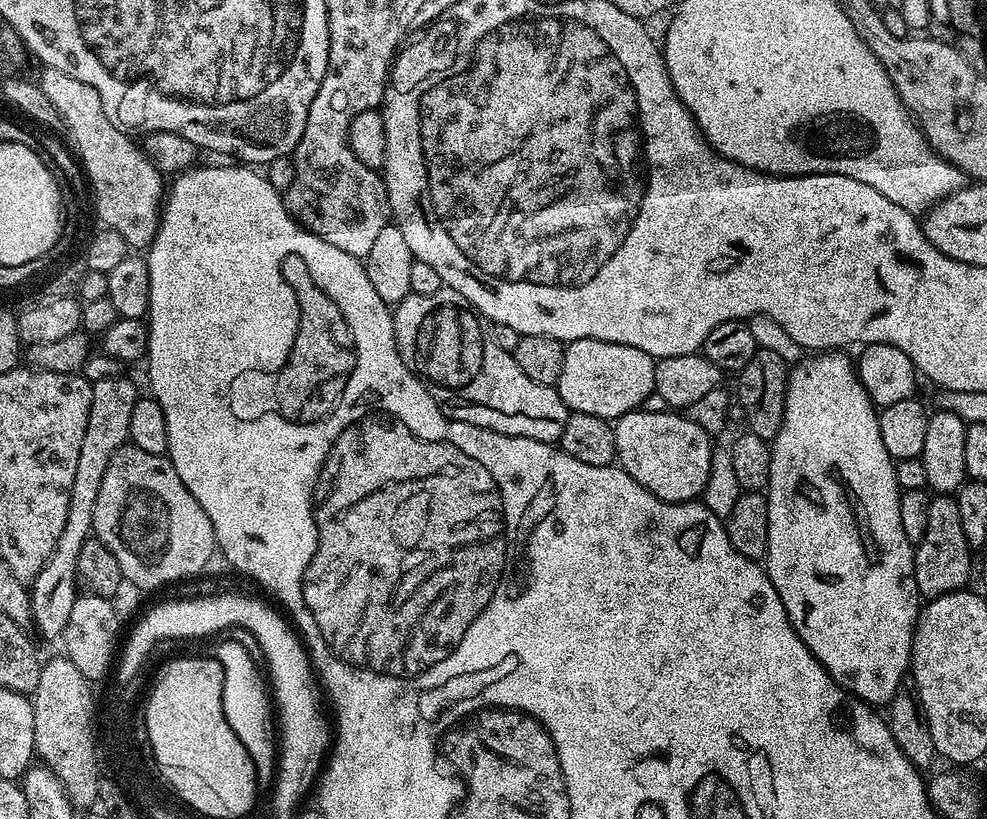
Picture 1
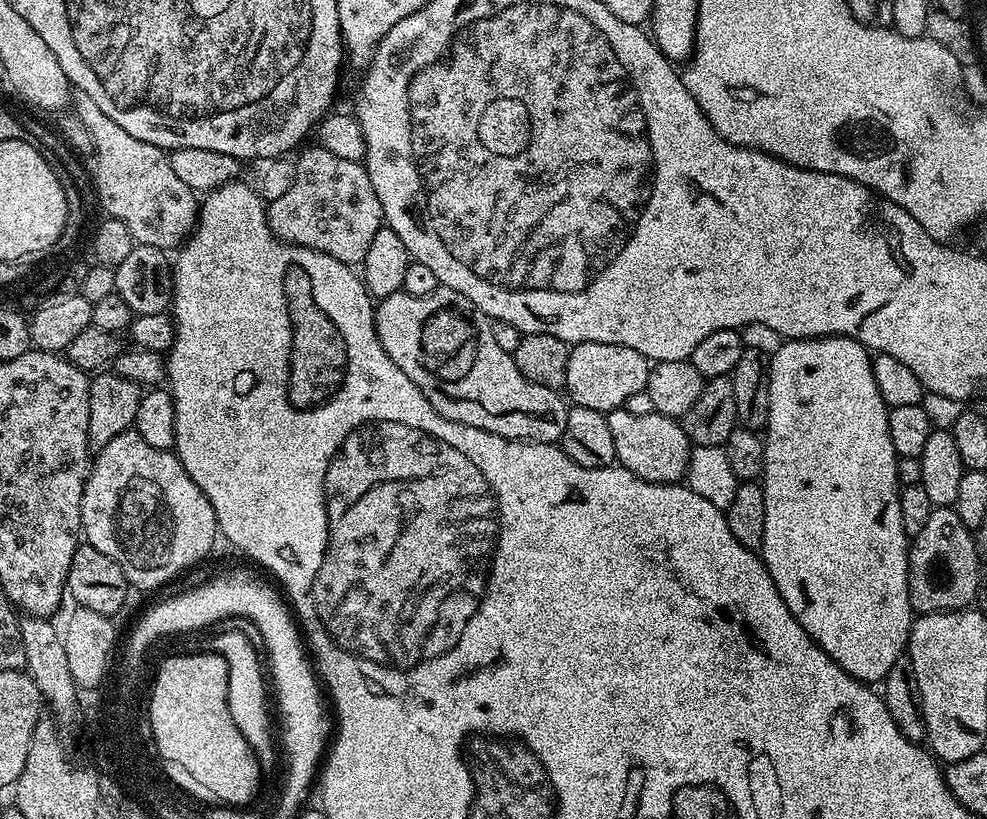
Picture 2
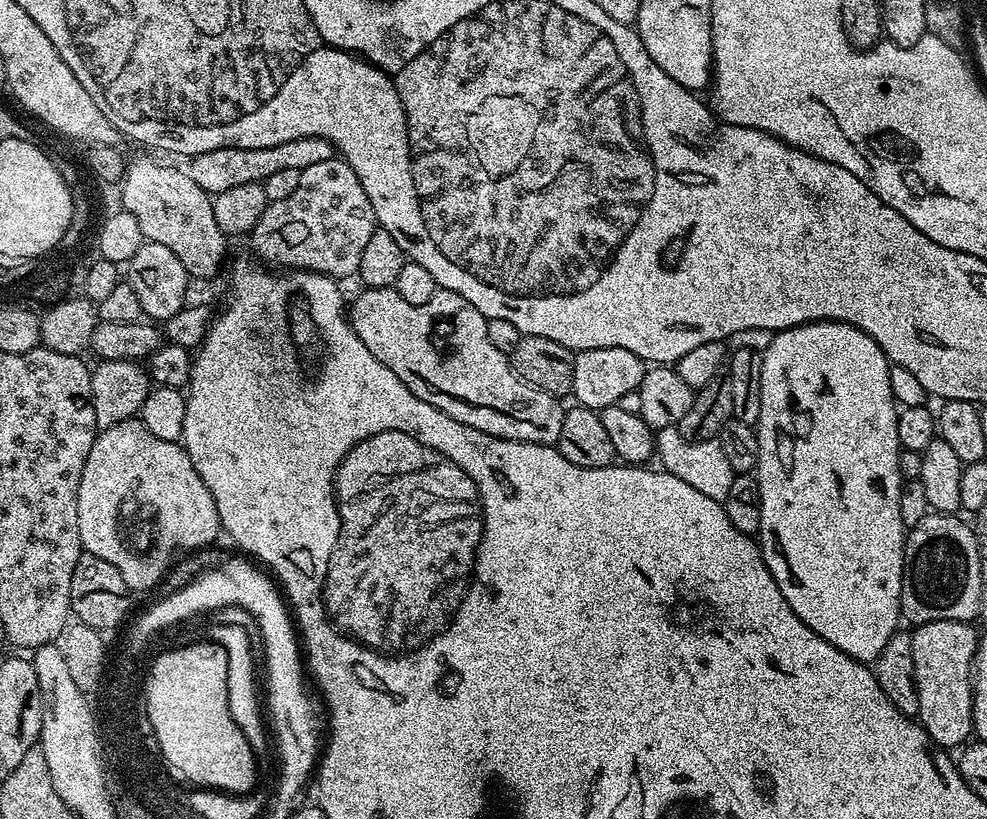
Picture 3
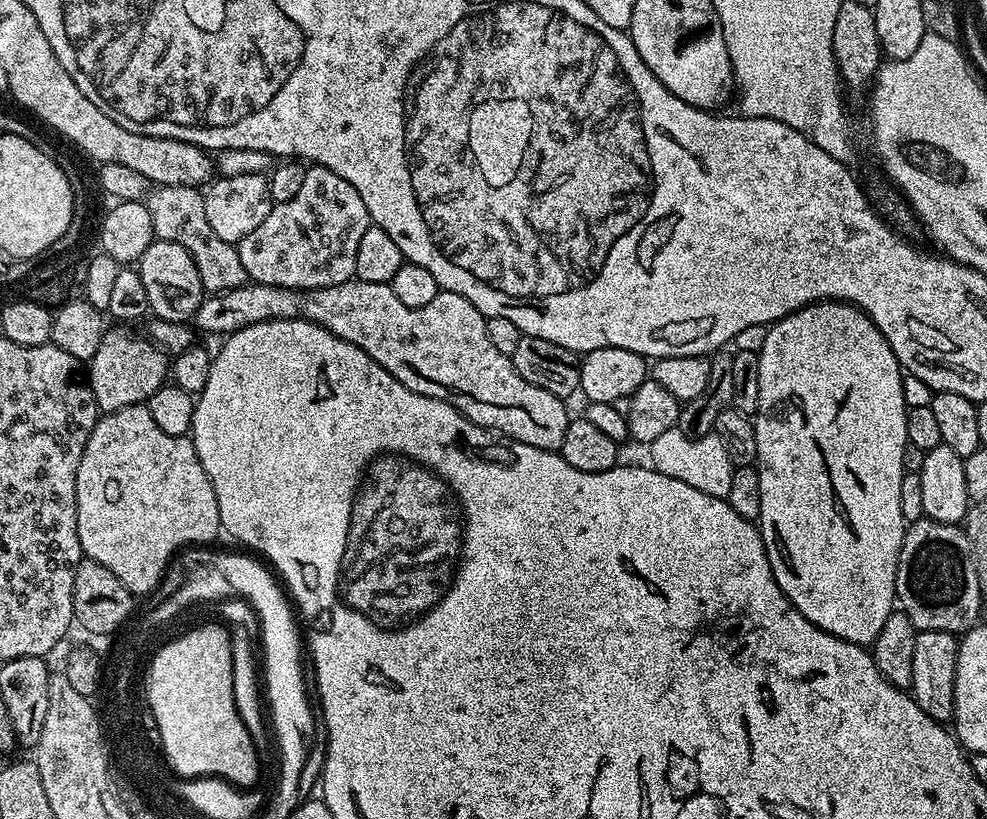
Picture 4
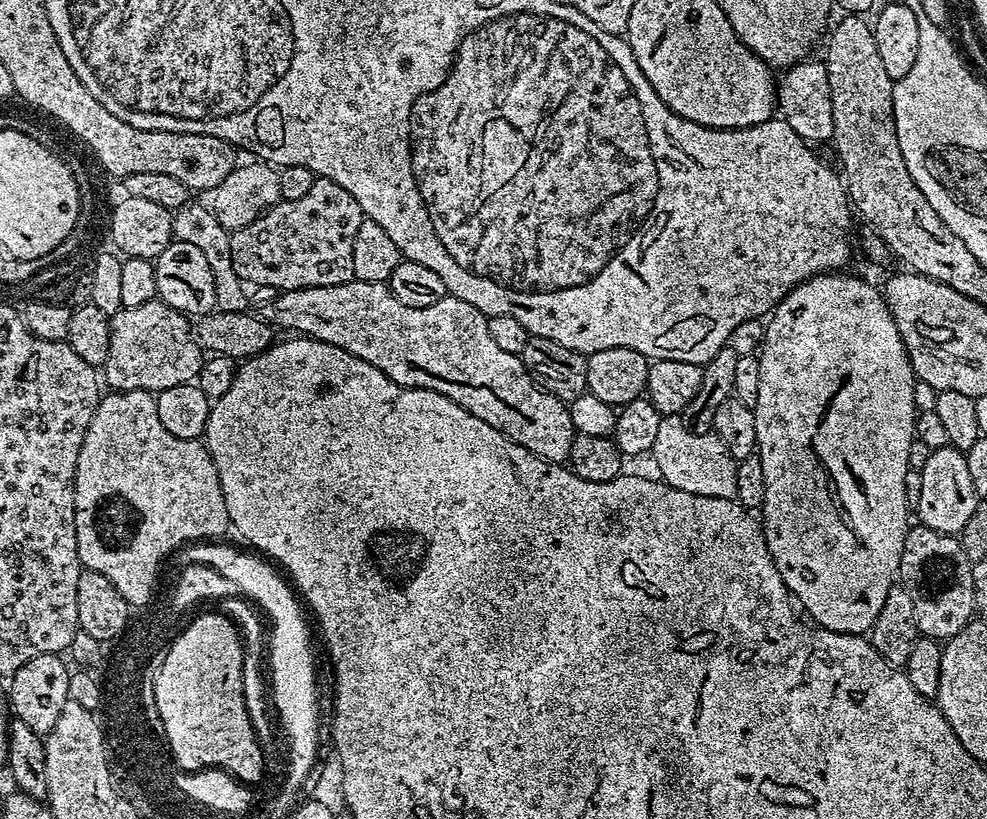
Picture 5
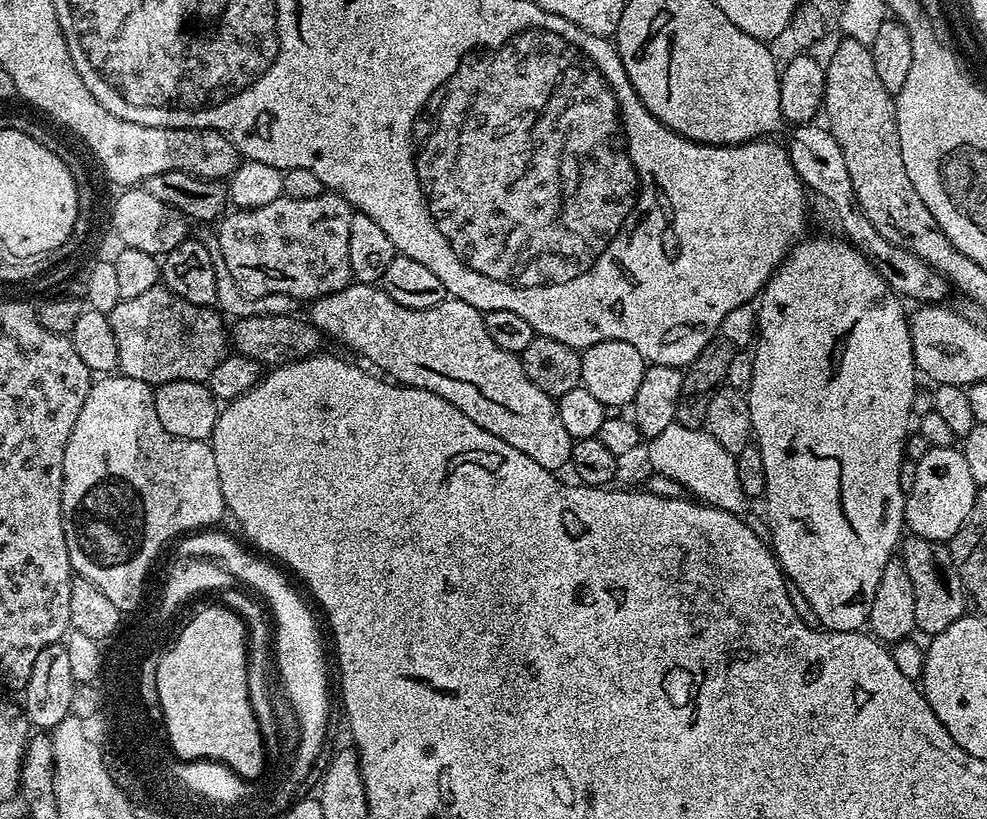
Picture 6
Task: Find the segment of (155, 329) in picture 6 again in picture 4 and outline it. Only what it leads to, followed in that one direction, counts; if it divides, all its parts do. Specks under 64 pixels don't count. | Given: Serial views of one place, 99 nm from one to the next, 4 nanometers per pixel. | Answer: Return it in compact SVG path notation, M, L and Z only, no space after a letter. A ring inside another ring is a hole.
M124 326L112 327L105 331L102 346L98 346L94 358L86 364L86 379L101 413L147 402L159 388L164 387L170 376L169 357L147 335L127 332Z

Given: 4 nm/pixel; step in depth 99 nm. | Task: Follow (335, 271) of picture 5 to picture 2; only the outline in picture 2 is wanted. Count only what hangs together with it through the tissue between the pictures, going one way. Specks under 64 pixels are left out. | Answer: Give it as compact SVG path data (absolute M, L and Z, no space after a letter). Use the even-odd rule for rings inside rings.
M311 146L296 160L294 186L267 205L268 225L280 240L338 258L349 266L363 265L374 234L384 224L382 202L374 194L370 174L361 162L346 162L338 154Z

